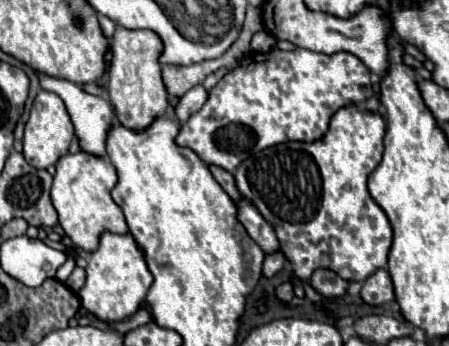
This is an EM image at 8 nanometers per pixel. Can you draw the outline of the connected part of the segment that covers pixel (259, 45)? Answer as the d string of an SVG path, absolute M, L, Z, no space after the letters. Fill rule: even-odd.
M259 30L251 40L251 48L255 52L267 52L267 50L273 50L275 46L277 46L277 38L265 30Z

